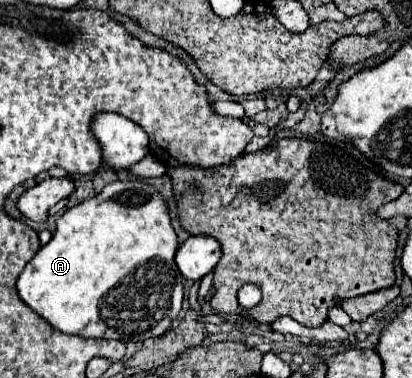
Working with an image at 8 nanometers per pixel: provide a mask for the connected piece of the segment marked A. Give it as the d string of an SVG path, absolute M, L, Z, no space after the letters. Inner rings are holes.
M114 181L108 183L100 195L82 201L80 205L68 209L58 221L56 221L56 231L52 235L52 239L38 249L38 253L28 261L26 269L20 273L18 283L16 283L16 291L18 297L32 309L36 311L42 319L46 319L54 329L68 333L68 335L78 335L78 337L92 337L92 339L116 339L116 341L124 341L124 343L138 343L138 341L146 341L146 339L158 339L162 335L166 335L166 331L170 329L172 321L178 317L180 309L182 309L182 297L184 297L184 277L178 271L176 263L174 263L174 255L178 249L178 239L174 233L174 227L170 225L170 217L168 217L168 209L166 203L162 199L162 195L158 191L150 193L148 197L144 195L144 185L138 181Z

